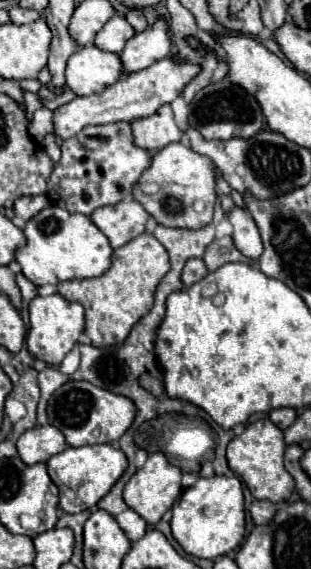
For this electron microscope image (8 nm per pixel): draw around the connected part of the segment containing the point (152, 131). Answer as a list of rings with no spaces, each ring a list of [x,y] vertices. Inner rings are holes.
[[[166,104],[162,106],[152,118],[140,118],[132,122],[134,142],[144,150],[160,150],[172,142],[180,142],[184,132],[176,126],[172,108]]]

